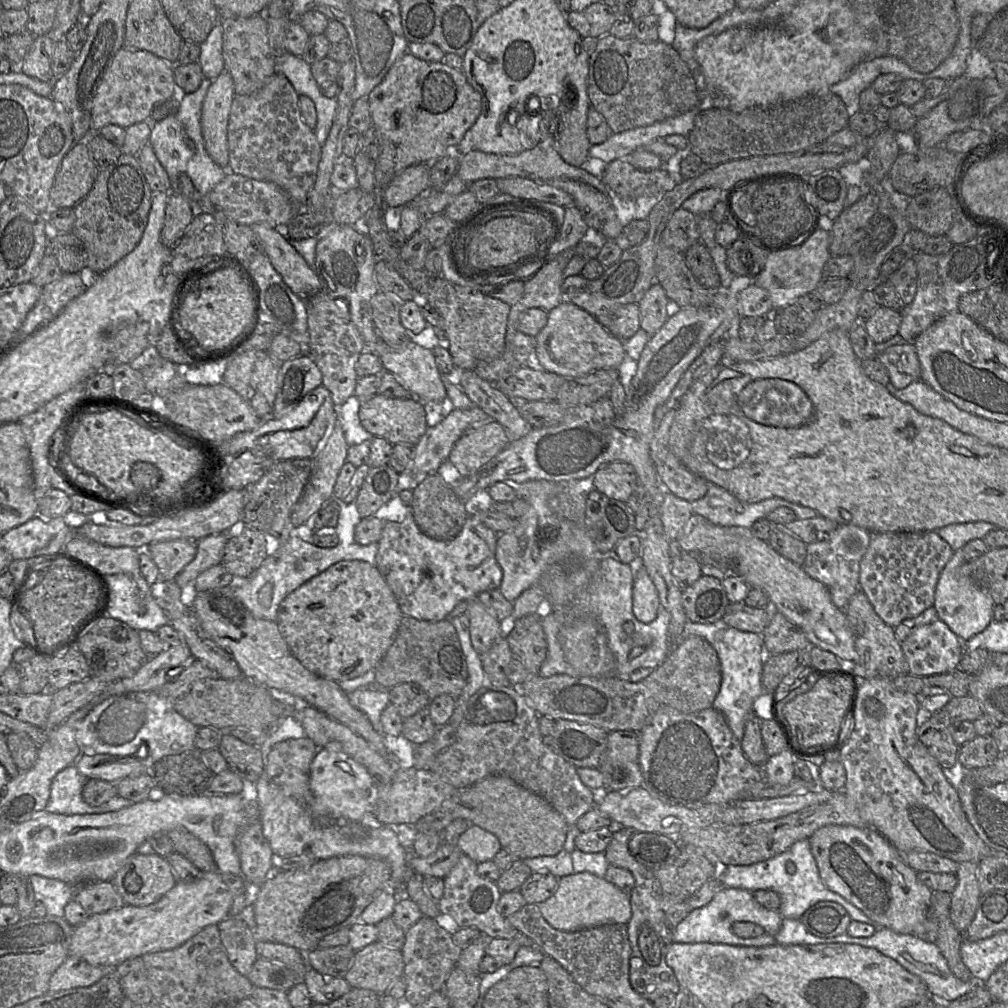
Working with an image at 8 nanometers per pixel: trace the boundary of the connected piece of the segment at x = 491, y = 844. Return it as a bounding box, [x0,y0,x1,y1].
[456,825,502,863]

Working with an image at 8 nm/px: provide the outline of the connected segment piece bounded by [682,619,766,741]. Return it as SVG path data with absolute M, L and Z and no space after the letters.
M723 619L706 624L687 620L682 638L691 635L702 637L708 641L718 655L721 664L721 684L712 707L723 714L731 731L741 741L744 736L745 723L750 714L754 713L754 701L765 692L761 683L762 667L766 657L763 637L758 633L733 628Z

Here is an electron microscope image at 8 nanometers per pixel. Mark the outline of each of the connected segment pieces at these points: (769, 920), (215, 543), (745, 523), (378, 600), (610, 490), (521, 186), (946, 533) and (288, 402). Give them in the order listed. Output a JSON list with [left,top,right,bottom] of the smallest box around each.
[[672,887,783,947],[175,533,229,588],[689,483,819,528],[276,560,402,683],[589,461,638,502],[496,177,574,206],[936,522,999,551],[270,356,322,418]]

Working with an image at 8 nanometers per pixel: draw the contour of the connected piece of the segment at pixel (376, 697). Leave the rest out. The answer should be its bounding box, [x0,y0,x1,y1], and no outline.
[347,688,390,735]

